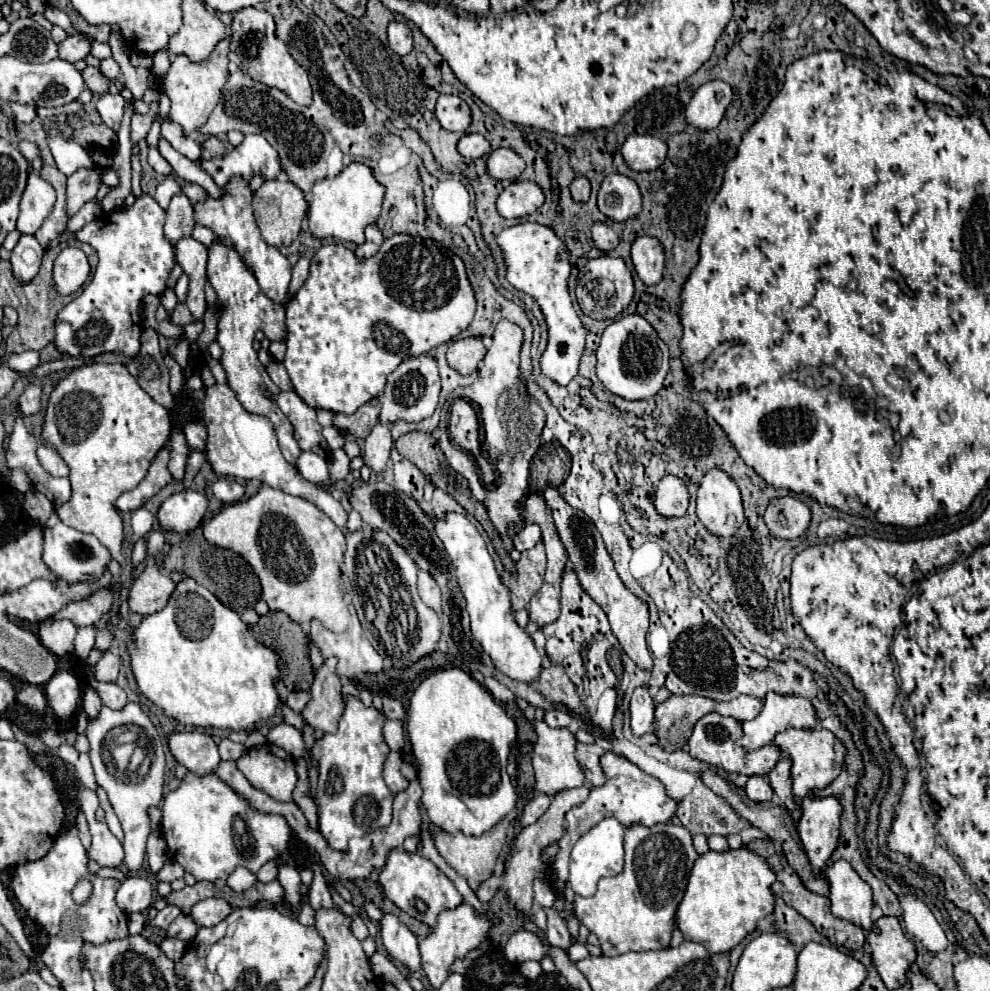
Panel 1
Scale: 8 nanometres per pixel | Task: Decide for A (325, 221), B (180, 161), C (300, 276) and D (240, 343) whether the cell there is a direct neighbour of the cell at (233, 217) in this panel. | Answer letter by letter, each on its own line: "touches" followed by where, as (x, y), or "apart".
A: apart
B: touches (214, 196)
C: touches (290, 281)
D: touches (249, 270)

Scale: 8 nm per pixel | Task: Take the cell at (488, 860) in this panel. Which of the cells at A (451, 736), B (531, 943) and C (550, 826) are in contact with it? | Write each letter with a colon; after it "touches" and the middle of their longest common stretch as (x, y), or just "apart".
A: touches (472, 835)
B: apart
C: touches (484, 880)

